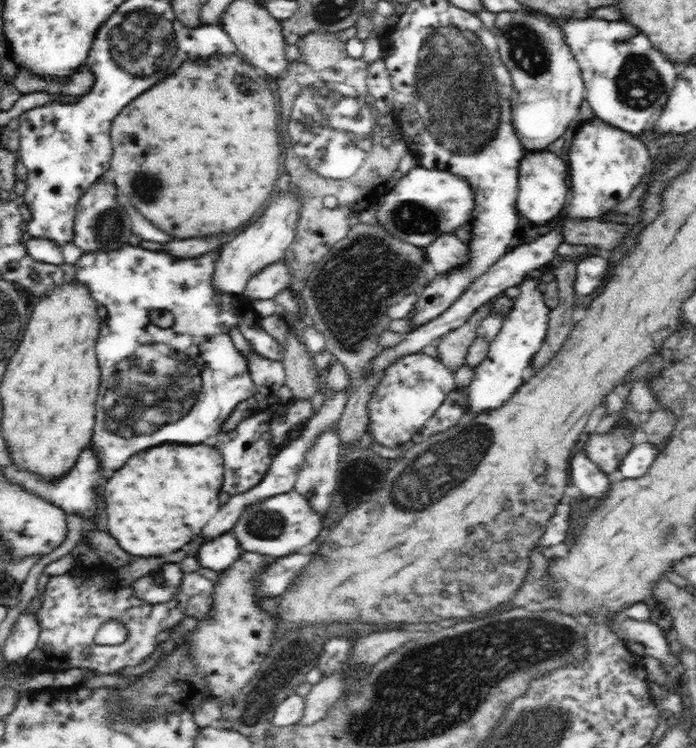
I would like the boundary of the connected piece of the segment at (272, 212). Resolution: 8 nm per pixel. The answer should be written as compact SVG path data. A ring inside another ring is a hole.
M285 192L275 193L272 202L254 224L222 245L211 272L211 284L215 292L242 294L249 278L268 265L282 261L295 237L298 209L299 200Z

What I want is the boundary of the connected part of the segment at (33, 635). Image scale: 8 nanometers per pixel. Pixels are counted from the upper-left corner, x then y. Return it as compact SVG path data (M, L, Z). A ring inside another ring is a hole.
M21 613L12 626L1 650L7 664L25 659L35 647L39 637L39 625L34 613Z

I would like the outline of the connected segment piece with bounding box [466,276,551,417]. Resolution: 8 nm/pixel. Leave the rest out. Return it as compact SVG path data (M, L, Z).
M528 276L519 285L520 294L514 298L498 334L489 340L488 354L475 368L474 380L466 389L469 398L469 414L473 417L480 411L496 409L505 403L524 384L526 367L542 346L548 330L550 307L544 301L542 279Z

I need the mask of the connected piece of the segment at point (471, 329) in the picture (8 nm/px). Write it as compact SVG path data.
M491 301L482 305L462 326L436 339L439 360L454 370L465 362L470 345L480 331L480 322L490 315Z

